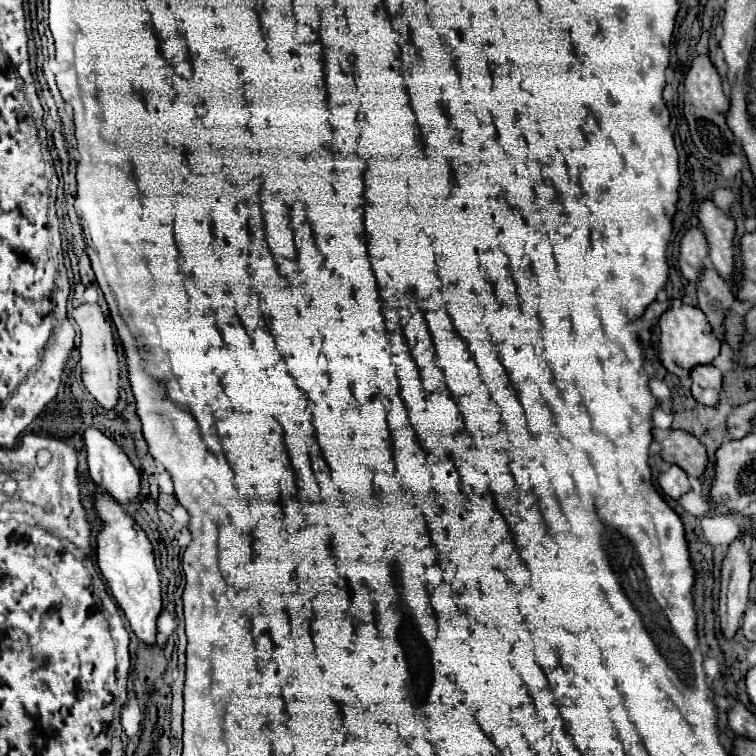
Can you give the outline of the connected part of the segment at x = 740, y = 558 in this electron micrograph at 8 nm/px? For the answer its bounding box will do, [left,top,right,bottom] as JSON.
[720,536,752,638]

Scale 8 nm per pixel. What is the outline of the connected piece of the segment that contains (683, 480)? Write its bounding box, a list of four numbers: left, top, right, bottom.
[658,466,690,500]

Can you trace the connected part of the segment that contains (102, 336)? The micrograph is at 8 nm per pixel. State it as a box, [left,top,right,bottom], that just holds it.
[72,304,120,408]

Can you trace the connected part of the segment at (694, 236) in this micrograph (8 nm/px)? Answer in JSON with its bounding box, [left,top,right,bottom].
[680,228,708,280]

